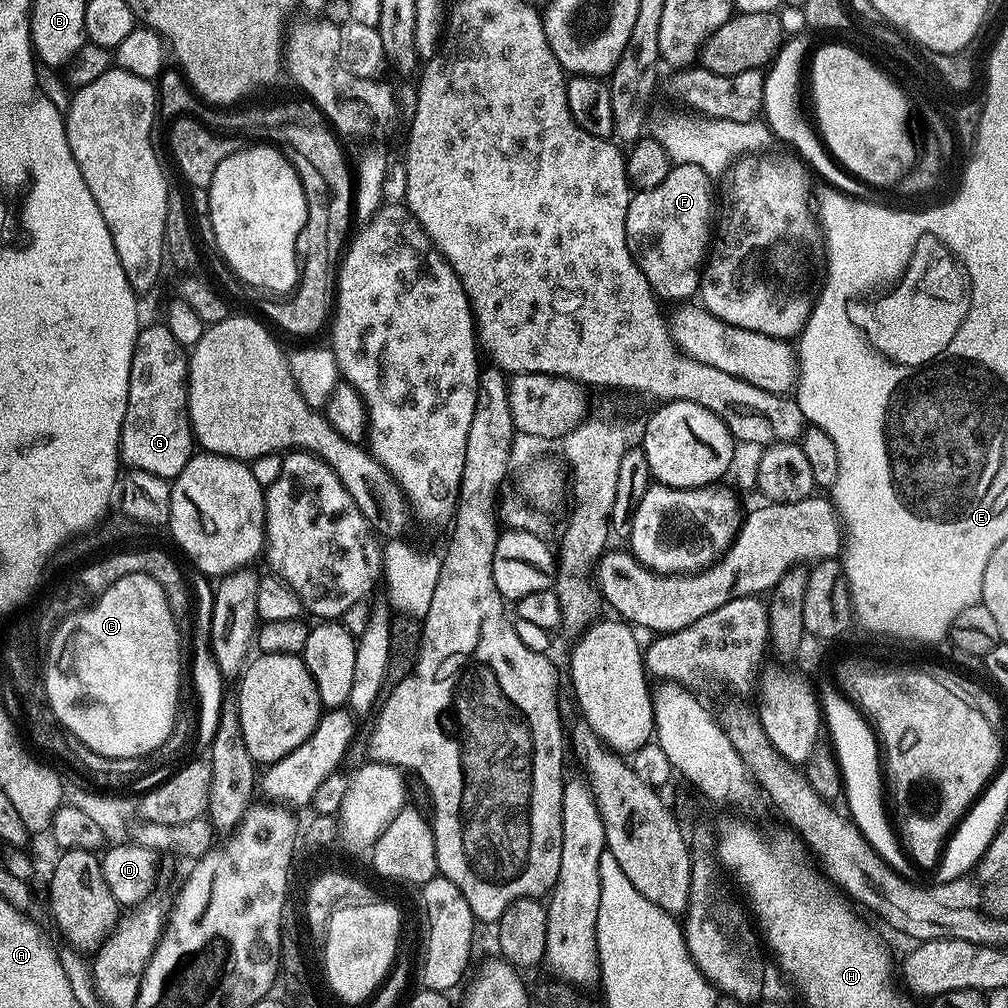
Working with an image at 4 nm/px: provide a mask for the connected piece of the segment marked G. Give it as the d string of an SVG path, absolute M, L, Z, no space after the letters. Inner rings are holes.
M167 323L152 324L149 328L148 325L141 327L132 355L128 401L120 435L120 459L129 469L146 470L171 482L184 469L188 459L194 455L192 419L188 417L189 359L185 345L180 344L178 338L174 338L174 334L170 334Z

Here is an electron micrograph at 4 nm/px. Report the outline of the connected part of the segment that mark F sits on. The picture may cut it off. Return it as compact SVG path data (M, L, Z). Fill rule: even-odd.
M673 163L658 186L633 195L626 210L626 242L657 297L688 302L697 295L713 228L714 180L702 166Z

